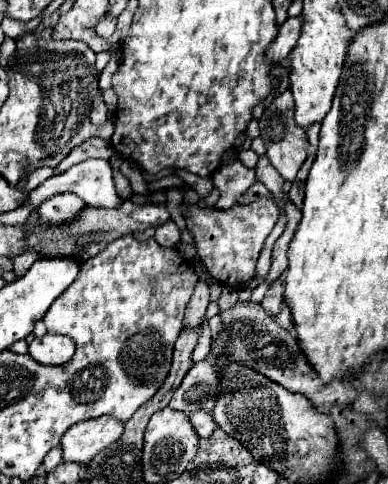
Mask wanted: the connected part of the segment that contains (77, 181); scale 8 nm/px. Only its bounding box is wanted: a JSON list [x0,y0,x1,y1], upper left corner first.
[26,159,122,207]

